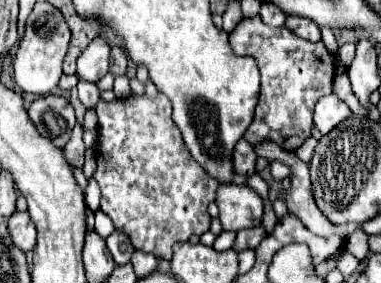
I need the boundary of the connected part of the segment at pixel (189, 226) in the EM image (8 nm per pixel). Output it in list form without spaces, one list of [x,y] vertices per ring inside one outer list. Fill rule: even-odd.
[[[158,91],[156,97],[144,95],[128,95],[126,99],[104,101],[100,99],[96,105],[98,115],[98,147],[96,147],[96,171],[94,179],[102,189],[100,211],[104,211],[116,231],[128,235],[134,249],[156,255],[156,259],[172,257],[172,245],[178,241],[188,241],[192,235],[202,235],[210,229],[208,205],[216,197],[218,181],[212,181],[196,165],[186,143],[182,141],[180,129],[172,121],[170,101],[164,93]]]

